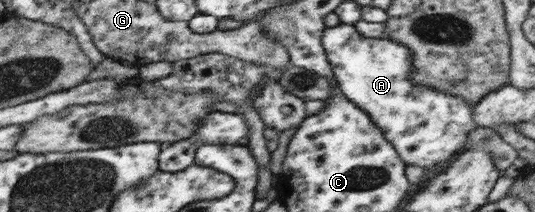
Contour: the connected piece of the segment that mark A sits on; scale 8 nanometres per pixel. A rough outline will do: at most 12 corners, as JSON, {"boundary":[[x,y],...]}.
{"boundary":[[325,27],[343,94],[403,161],[435,174],[476,104],[417,85],[410,48]]}

